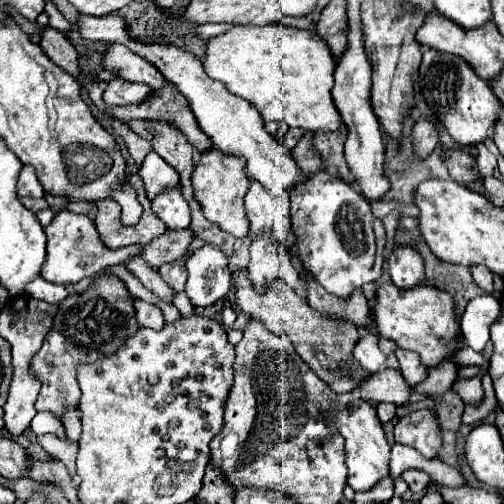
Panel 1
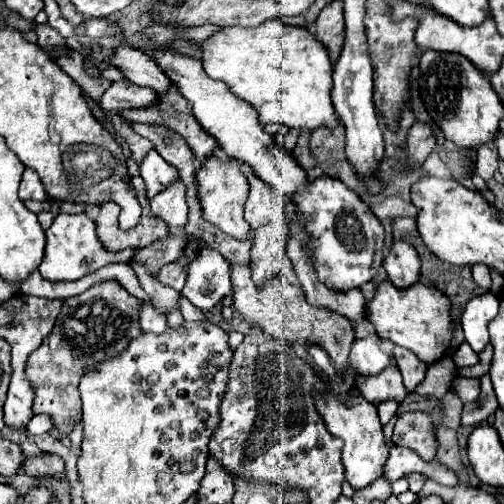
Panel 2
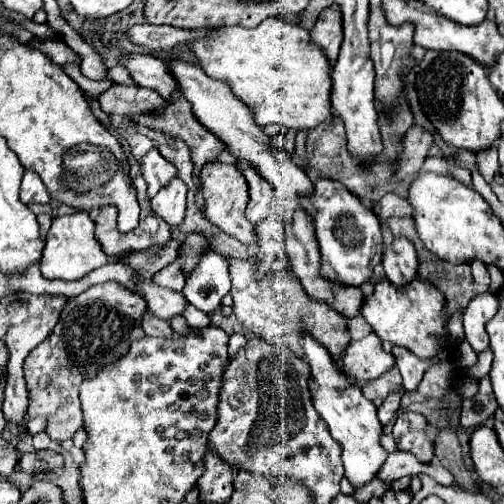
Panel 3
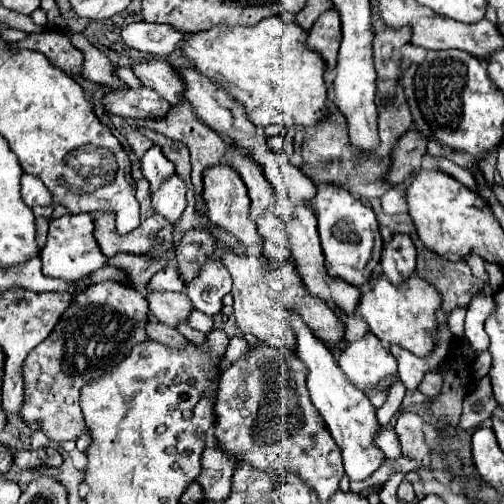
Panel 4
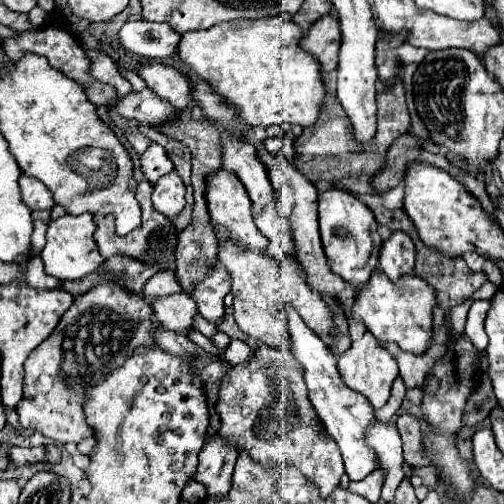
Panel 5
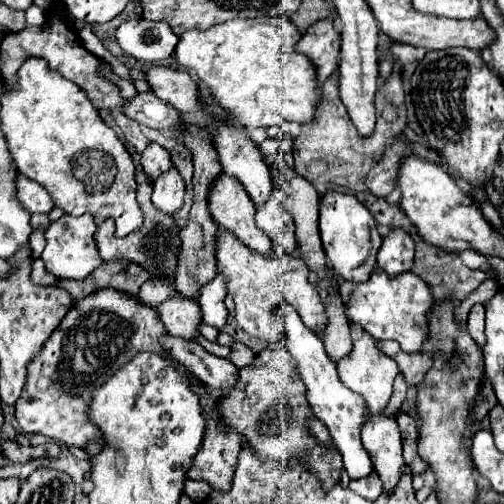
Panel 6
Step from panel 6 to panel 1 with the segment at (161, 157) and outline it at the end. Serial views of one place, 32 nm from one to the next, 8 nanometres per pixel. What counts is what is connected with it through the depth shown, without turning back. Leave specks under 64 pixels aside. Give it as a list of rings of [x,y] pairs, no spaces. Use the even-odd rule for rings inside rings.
[[[150,152],[146,156],[138,174],[144,182],[146,196],[150,200],[154,200],[162,192],[168,192],[168,190],[176,188],[176,184],[178,184],[176,170],[170,164],[164,164],[164,160],[160,156],[156,156],[156,152]]]

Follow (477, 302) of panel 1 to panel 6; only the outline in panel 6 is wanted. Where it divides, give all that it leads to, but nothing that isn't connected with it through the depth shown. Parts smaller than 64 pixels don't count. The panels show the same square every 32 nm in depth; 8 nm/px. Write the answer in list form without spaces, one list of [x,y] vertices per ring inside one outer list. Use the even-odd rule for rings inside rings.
[[[474,304],[470,314],[468,314],[468,322],[466,322],[466,330],[472,338],[482,338],[484,334],[484,304]]]

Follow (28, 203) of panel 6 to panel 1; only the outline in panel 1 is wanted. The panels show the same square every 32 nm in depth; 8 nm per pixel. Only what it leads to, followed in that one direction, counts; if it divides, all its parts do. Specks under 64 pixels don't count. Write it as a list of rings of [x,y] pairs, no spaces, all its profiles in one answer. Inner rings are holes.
[[[22,166],[20,176],[18,176],[18,194],[20,196],[32,196],[32,198],[44,196],[44,188],[42,188],[32,166]]]

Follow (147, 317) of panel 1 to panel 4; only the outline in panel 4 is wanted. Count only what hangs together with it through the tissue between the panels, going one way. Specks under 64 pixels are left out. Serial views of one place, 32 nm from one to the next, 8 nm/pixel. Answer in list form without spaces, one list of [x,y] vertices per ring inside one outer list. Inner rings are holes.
[[[148,318],[148,322],[146,322],[146,334],[148,334],[150,338],[160,340],[162,344],[176,344],[176,346],[188,344],[184,336],[180,336],[174,328],[170,328],[170,326],[158,322],[156,318]]]

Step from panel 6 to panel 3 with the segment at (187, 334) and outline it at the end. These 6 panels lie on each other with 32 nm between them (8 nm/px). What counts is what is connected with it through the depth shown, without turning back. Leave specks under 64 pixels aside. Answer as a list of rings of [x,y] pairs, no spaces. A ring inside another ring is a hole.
[[[144,280],[142,284],[144,290],[144,298],[148,308],[152,308],[152,312],[156,312],[156,316],[170,320],[176,312],[184,312],[184,294],[182,292],[174,292],[170,288],[162,288],[158,284],[154,284],[152,280]]]

